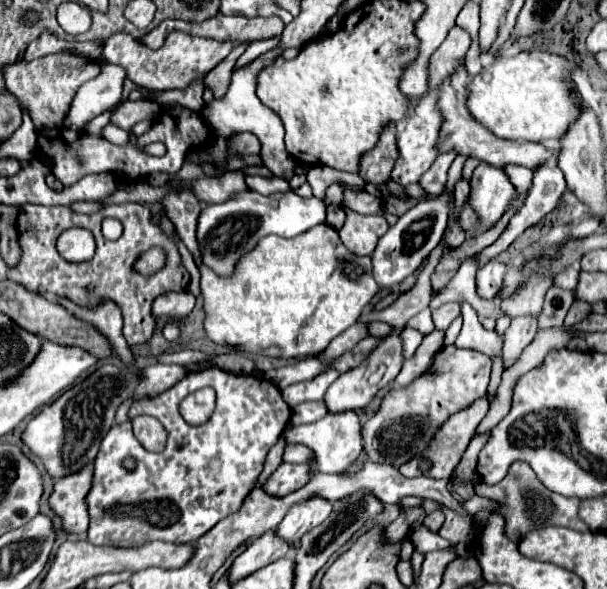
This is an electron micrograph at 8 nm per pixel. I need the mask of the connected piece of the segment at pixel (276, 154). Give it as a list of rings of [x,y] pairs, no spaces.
[[[272,50],[272,52],[266,52],[262,54],[260,58],[256,58],[252,64],[246,64],[244,68],[236,70],[232,74],[232,82],[228,86],[228,92],[222,96],[222,98],[214,98],[212,102],[208,102],[204,108],[202,108],[202,118],[206,122],[206,126],[216,132],[218,136],[224,136],[224,138],[230,138],[232,134],[236,132],[252,132],[260,144],[262,144],[262,150],[260,150],[260,158],[262,158],[262,164],[274,174],[274,176],[284,176],[286,180],[290,180],[294,174],[292,174],[292,168],[294,168],[294,160],[288,158],[286,154],[286,148],[284,148],[284,126],[278,118],[278,114],[274,114],[274,110],[270,110],[266,104],[260,102],[260,98],[256,96],[256,88],[254,88],[254,74],[266,66],[266,62],[270,62],[270,58],[276,58],[280,56],[280,50]]]

